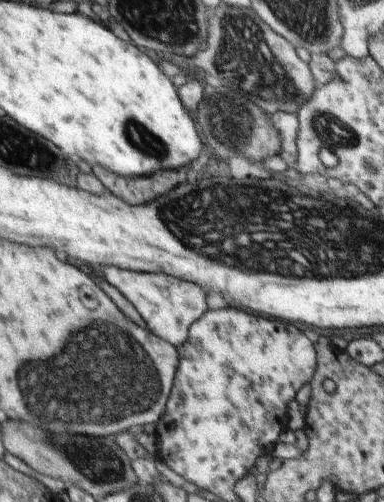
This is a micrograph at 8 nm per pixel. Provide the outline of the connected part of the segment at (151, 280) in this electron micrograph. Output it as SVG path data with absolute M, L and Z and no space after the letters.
M103 267L101 271L103 277L107 275L107 283L117 287L133 303L148 330L176 348L187 339L189 326L208 310L205 300L207 293L195 283L181 281L165 273L135 273L117 267Z

